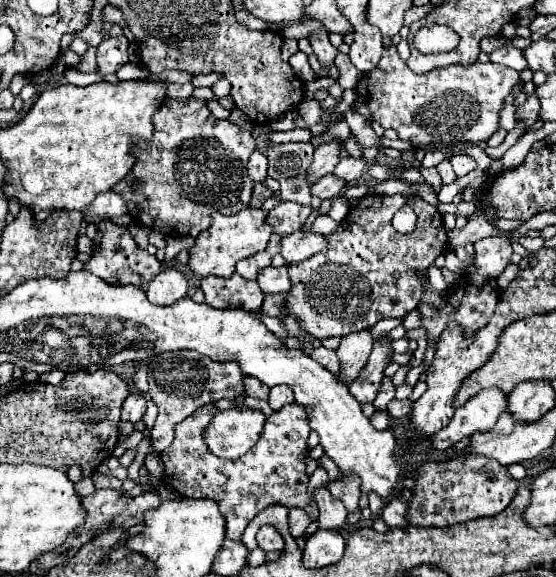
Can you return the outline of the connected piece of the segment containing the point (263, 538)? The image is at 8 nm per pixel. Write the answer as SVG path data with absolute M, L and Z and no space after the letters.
M263 525L263 527L257 531L257 545L259 545L263 551L281 551L281 549L285 547L281 533L279 533L273 525Z

